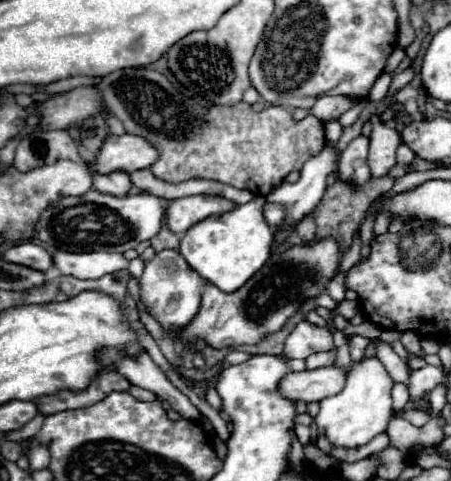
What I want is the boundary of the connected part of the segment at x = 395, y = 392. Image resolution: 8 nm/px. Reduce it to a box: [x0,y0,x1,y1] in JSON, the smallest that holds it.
[391,384,409,412]

